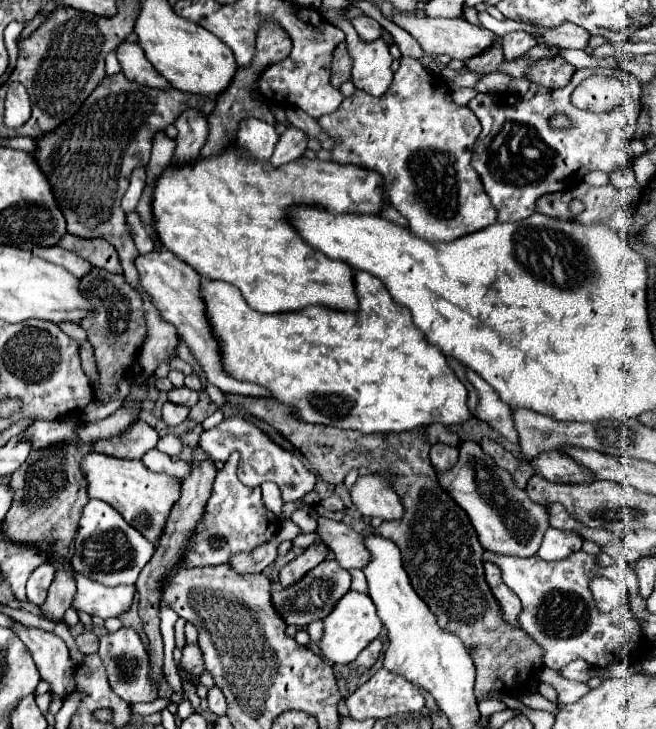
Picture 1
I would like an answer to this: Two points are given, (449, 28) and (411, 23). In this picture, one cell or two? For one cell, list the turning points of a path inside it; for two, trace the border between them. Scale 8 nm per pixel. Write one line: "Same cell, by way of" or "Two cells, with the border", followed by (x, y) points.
Same cell, by way of (430, 25)

